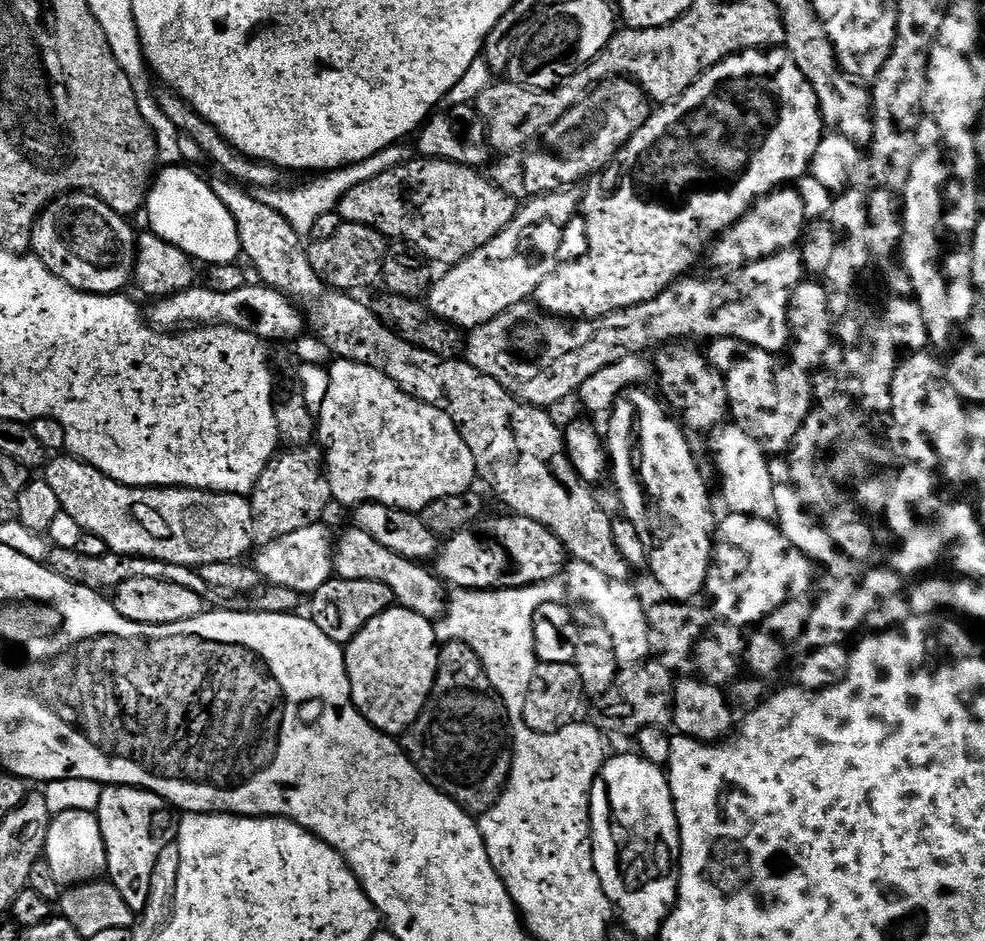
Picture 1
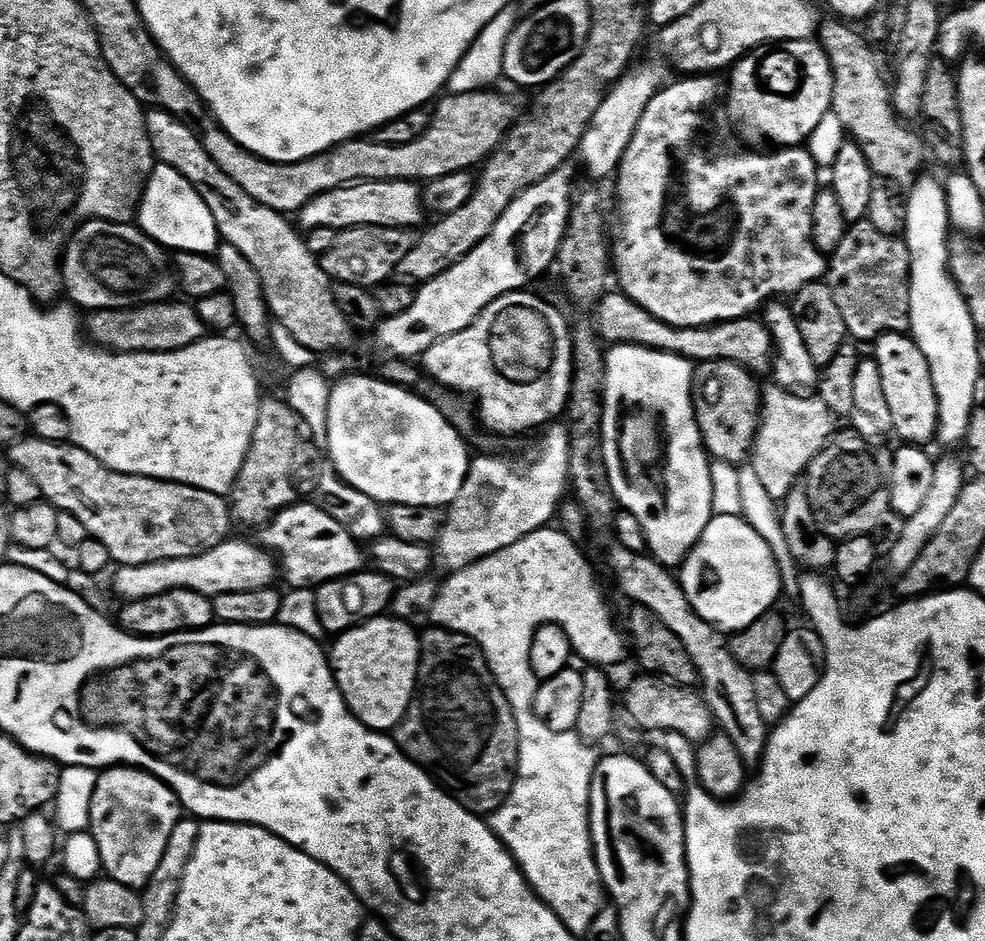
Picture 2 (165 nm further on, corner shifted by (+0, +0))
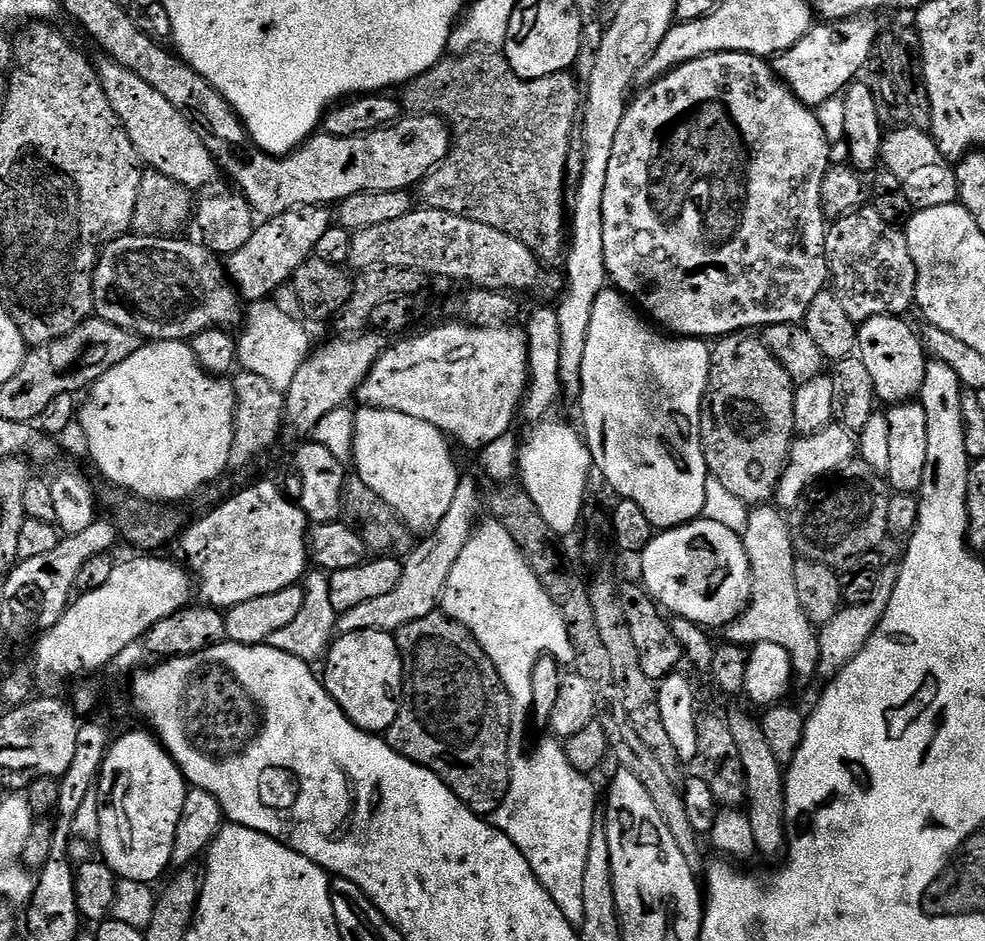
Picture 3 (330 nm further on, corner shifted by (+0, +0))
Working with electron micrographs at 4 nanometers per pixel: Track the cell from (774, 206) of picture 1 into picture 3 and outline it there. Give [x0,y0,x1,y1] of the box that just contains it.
[602,52,830,338]

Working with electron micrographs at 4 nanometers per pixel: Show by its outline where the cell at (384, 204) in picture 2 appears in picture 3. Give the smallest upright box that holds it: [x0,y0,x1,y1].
[226,206,334,302]

